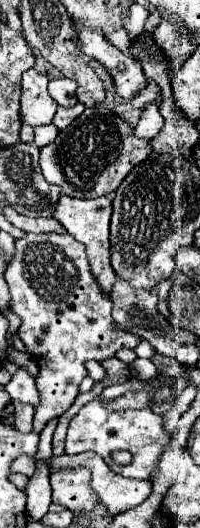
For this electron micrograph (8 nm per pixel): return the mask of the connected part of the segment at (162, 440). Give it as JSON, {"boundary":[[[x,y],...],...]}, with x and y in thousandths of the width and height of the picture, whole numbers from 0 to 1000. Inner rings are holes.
{"boundary":[[[645,718],[625,725],[525,733],[505,752],[415,767],[405,778],[355,794],[355,805],[335,816],[325,858],[375,862],[375,858],[415,858],[415,854],[465,854],[465,858],[505,862],[515,873],[535,873],[535,881],[555,881],[555,888],[575,896],[595,896],[615,903],[655,903],[655,907],[755,911],[755,903],[775,900],[785,866],[815,858],[815,850],[845,839],[845,824],[815,816],[815,786],[765,782],[755,767],[725,775],[635,775],[635,778],[535,778],[515,771],[515,759],[555,759],[575,752],[605,752],[655,737],[705,737],[705,722]],[[565,854],[645,854],[665,862],[665,873],[645,881],[585,881],[555,869]]]}

